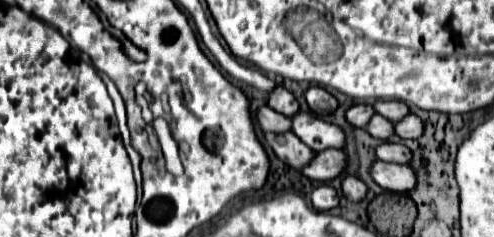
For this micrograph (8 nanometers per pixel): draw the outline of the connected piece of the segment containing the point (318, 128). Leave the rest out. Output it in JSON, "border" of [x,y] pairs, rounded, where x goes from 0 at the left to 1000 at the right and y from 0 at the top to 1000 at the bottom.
{"border":[[[617,473],[593,489],[589,515],[593,557],[638,641],[650,641],[658,624],[698,624],[698,557],[670,515]]]}

